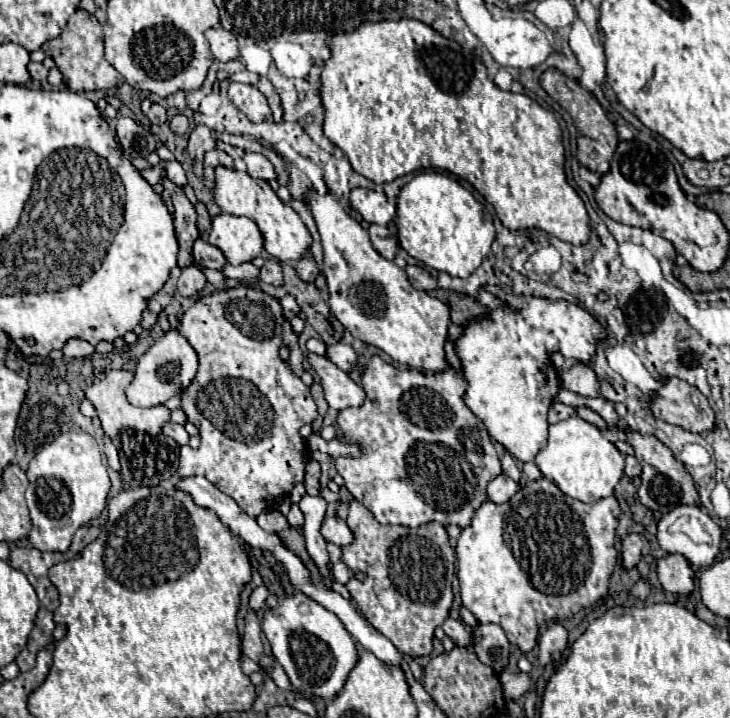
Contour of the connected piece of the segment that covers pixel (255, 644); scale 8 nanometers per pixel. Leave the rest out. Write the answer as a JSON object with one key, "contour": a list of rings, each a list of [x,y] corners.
{"contour":[[[253,610],[245,616],[245,630],[243,630],[243,656],[259,662],[263,656],[263,642],[261,642],[261,622]]]}

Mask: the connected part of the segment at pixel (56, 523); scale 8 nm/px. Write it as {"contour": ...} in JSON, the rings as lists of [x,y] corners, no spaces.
{"contour":[[[67,432],[49,442],[29,462],[27,478],[29,488],[25,498],[33,520],[29,540],[41,552],[65,552],[75,530],[95,520],[107,506],[109,474],[99,444],[87,432]]]}

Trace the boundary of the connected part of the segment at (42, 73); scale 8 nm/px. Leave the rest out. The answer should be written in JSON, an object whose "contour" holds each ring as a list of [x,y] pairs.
{"contour":[[[31,62],[27,66],[27,70],[29,70],[29,74],[31,74],[31,78],[33,78],[35,84],[39,84],[39,82],[43,82],[47,78],[47,68],[43,64],[39,64],[39,62]]]}

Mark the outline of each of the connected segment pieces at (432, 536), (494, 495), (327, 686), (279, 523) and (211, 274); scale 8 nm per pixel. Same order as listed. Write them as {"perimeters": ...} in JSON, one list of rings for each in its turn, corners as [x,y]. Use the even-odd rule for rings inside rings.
{"perimeters":[[[[351,500],[347,524],[355,540],[347,546],[341,546],[343,562],[347,564],[349,572],[365,574],[365,580],[357,580],[355,576],[351,576],[349,582],[345,584],[351,598],[357,602],[361,614],[385,638],[389,638],[397,650],[401,650],[403,654],[409,654],[411,658],[429,656],[433,650],[435,628],[445,622],[445,618],[449,616],[451,602],[453,602],[451,584],[455,578],[455,550],[449,546],[449,536],[447,536],[445,526],[433,524],[433,522],[423,524],[419,528],[383,526],[373,518],[373,514],[359,500]]],[[[499,474],[497,478],[493,478],[489,482],[489,486],[487,486],[487,498],[491,502],[503,504],[503,502],[507,502],[517,492],[517,488],[519,488],[519,484],[515,480],[511,480],[505,474]]],[[[299,590],[265,614],[263,632],[271,644],[275,660],[287,672],[293,688],[305,696],[333,700],[359,660],[357,642],[347,632],[345,624]]],[[[263,510],[259,516],[257,516],[257,524],[267,530],[267,532],[281,532],[285,530],[287,526],[291,528],[291,524],[285,520],[285,516],[279,512],[279,510]]],[[[199,266],[199,268],[201,268],[201,272],[205,274],[207,282],[211,282],[215,288],[227,288],[227,280],[225,280],[223,272],[219,272],[219,270],[209,270],[209,268],[203,268],[203,266]]]]}

